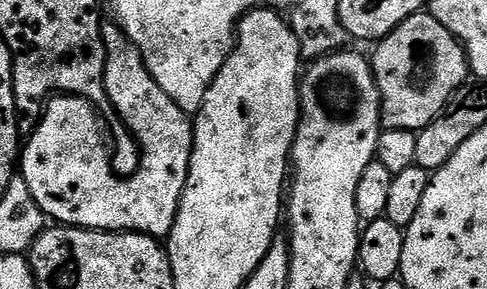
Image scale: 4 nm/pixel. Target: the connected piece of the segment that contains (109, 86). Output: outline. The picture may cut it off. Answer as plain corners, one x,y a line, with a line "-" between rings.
104,25
104,46
108,52
104,72
108,100
111,108
116,108
115,116
127,125
128,132
135,137
140,147
140,170
133,177
119,177
114,171
114,153
106,140
105,126
104,129
100,126
101,114
96,106
85,97
56,95
49,100
44,116
40,118
23,146
18,173
29,185
34,195
34,203
42,207
45,218
52,220
53,217
56,220
53,222
61,226
101,229
107,233
145,233
148,237
166,239
176,222
190,171
194,121
189,114
180,110
178,103
174,103
174,99
170,99
166,91
162,91
162,87
158,87
154,75
150,75
146,67
144,54
119,25

